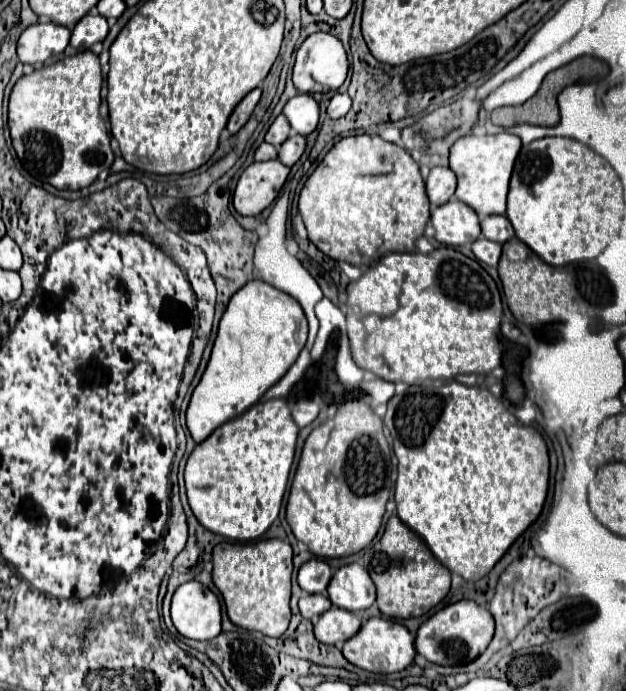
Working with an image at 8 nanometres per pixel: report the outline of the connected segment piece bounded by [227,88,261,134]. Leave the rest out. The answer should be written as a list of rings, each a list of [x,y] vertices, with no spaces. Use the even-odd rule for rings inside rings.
[[[255,88],[255,90],[251,90],[251,92],[235,106],[235,110],[233,110],[233,114],[231,114],[229,122],[227,122],[227,130],[229,130],[231,134],[235,134],[235,132],[249,120],[255,104],[259,102],[259,96],[261,96],[261,88]]]

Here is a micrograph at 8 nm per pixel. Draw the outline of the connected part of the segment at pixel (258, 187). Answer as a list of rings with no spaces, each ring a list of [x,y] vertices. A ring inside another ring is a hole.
[[[279,160],[253,162],[239,176],[233,206],[241,216],[259,216],[279,194],[287,180],[289,168]]]

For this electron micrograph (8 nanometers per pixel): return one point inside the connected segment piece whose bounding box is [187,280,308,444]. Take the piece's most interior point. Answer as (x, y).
(263, 330)

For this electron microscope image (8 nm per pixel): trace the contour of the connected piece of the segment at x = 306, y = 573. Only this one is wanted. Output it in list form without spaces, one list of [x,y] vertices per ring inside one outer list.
[[[313,558],[299,568],[299,578],[297,580],[299,580],[299,586],[303,588],[303,592],[323,594],[329,580],[331,580],[331,568],[325,560]]]

